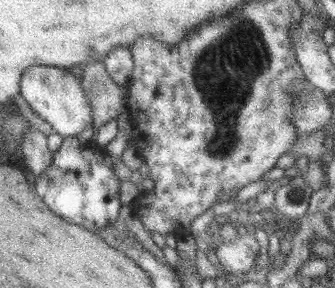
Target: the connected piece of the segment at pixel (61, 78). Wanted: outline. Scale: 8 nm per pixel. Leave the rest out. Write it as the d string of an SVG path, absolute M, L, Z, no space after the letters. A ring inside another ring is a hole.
M37 66L27 69L22 78L22 95L30 107L53 125L55 133L67 136L79 136L95 122L94 108L81 78L67 68Z

